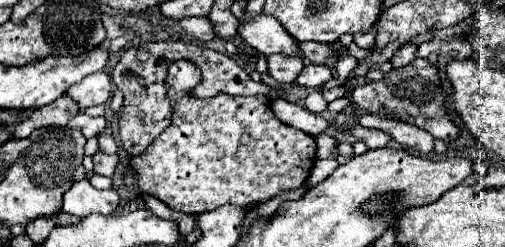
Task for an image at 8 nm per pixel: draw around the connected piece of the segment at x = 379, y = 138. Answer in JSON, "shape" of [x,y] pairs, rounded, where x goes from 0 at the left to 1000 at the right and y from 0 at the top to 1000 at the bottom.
{"shape":[[[715,506],[699,514],[691,530],[707,571],[719,571],[731,603],[750,603],[750,595],[766,595],[774,579],[774,555],[762,538],[762,530],[750,530],[750,522],[723,522]]]}

